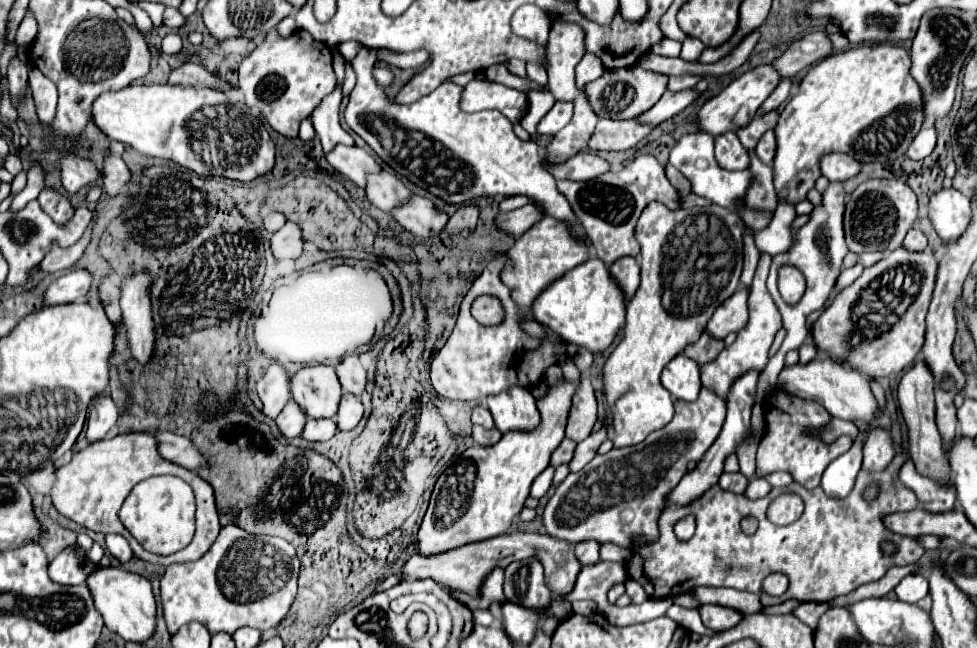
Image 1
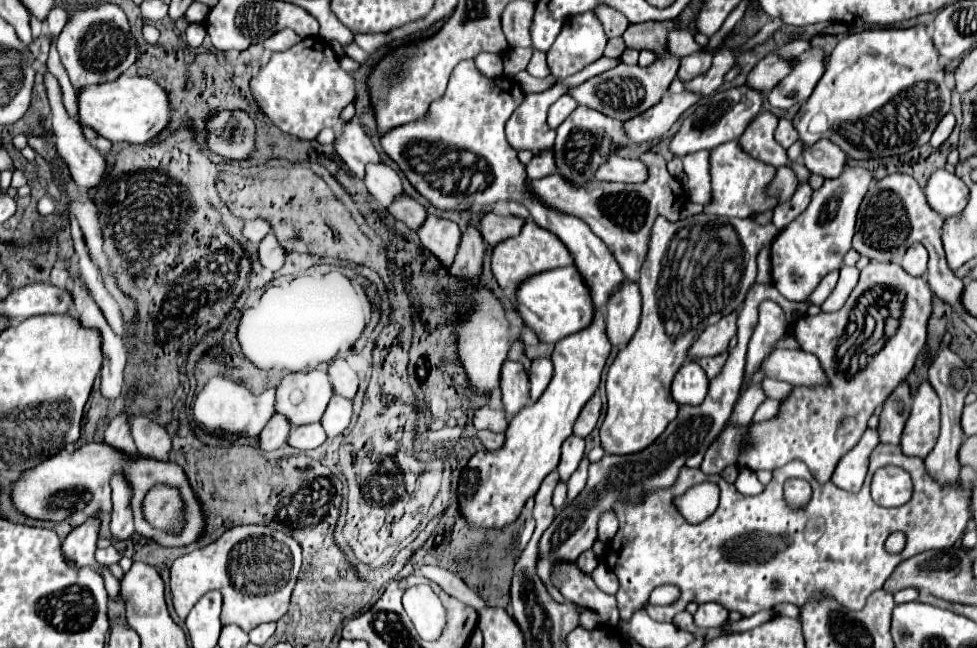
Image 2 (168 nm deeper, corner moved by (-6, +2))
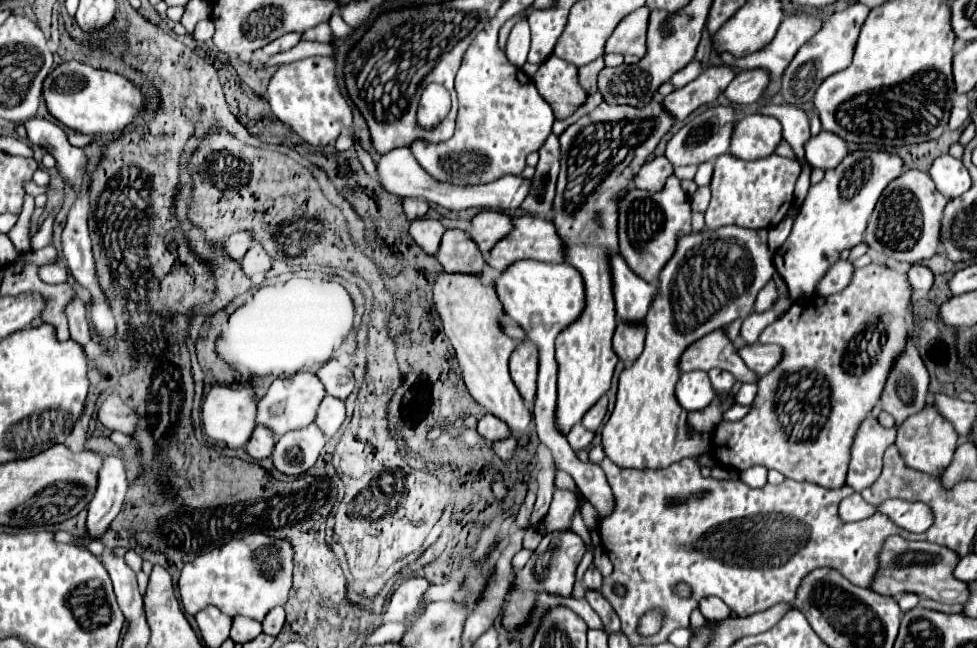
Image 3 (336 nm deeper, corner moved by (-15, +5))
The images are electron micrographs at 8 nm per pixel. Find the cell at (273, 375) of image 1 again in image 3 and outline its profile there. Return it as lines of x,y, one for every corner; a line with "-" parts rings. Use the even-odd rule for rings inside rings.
250,384
244,386
214,386
202,404
202,424
206,436
216,442
226,442
228,448
240,448
248,444
252,430
256,428
256,396

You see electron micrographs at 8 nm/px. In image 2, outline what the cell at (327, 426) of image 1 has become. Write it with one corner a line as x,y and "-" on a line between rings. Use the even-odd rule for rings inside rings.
311,423
311,425
303,425
299,429
291,429
287,445
295,447
299,451
311,451
315,447
319,447
325,441
325,433
323,427
319,423

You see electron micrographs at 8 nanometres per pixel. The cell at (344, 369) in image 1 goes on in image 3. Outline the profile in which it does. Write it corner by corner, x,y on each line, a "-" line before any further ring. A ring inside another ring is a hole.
338,360
326,362
322,368
316,370
318,378
324,382
324,388
328,394
346,400
354,390
354,374
350,368
342,366

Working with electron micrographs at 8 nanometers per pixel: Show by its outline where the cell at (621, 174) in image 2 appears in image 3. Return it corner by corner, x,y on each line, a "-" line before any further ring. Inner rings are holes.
656,156
644,162
640,172
632,178
632,184
644,190
660,190
672,172
674,172
674,166
664,156

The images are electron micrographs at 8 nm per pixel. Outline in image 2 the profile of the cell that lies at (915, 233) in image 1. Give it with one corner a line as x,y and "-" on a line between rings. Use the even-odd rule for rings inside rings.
911,245
911,249
907,249
903,257
901,267
907,269
907,273
913,277
925,275
927,273
927,251
923,249
923,245

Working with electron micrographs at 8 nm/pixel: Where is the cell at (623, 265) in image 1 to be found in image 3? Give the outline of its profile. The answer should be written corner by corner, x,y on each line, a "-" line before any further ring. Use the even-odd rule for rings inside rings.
618,322
614,332
614,352
624,362
634,362
636,356
644,348
644,336
646,326
624,326
624,322

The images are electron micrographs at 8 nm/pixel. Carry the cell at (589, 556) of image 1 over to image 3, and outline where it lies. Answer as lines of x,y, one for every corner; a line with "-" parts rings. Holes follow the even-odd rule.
594,564
586,570
586,574
584,574
584,584
586,584
588,588
592,588
592,590
600,590
600,586
602,586
602,574
600,574
600,570
596,570

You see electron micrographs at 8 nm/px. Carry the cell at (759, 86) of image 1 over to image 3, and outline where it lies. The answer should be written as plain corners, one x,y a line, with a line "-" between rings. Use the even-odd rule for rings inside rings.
710,106
704,112
692,116
668,142
666,146
666,158
674,166
686,166
686,164
702,164
708,162
730,148
730,138
734,134
736,126
736,110
732,106

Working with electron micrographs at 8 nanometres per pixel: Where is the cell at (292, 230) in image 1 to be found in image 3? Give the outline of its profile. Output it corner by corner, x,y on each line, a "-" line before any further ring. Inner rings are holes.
254,244
246,256
242,258
242,268
248,276
256,274
256,272
268,272
272,268
272,258
270,254
264,250
262,244

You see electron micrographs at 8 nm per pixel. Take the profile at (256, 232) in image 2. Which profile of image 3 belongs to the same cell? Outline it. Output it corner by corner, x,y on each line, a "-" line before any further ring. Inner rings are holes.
236,232
236,234
232,234
226,240
226,252
232,258
242,258
248,252
248,248
252,246
252,242
254,242
252,234
248,234
248,232

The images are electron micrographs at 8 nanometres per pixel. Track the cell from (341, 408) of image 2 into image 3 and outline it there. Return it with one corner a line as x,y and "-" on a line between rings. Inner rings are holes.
326,396
318,408
318,416
314,422
326,434
326,438
332,438
344,420
346,420
346,404
340,398

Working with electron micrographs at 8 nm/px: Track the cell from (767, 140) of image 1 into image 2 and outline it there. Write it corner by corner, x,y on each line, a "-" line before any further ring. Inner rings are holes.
785,117
779,119
777,131
775,131
775,139
777,139
777,143
781,143
785,149
789,149
789,147
799,139
799,135
797,135
797,131
795,131
795,127
793,127
793,123
791,123
789,119
785,119

